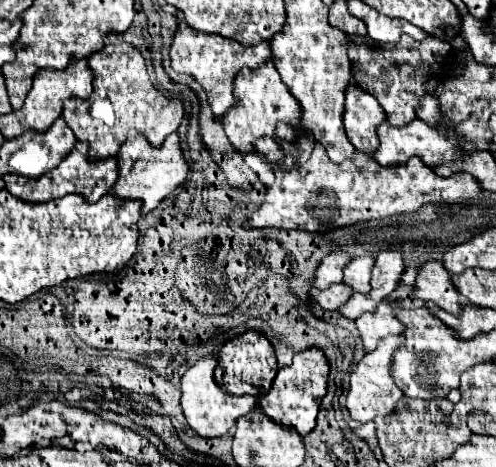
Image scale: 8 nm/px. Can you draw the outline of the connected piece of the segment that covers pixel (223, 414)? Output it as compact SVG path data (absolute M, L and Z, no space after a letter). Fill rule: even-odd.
M217 351L201 357L193 367L189 367L181 377L181 407L187 417L189 427L201 437L221 437L229 431L231 423L245 415L255 403L257 397L251 395L227 395L219 383L215 383L215 367L217 367Z

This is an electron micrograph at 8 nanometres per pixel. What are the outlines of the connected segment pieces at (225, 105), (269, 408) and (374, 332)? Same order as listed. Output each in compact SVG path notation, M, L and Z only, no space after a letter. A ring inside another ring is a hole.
M181 27L175 33L175 41L171 45L171 67L179 73L191 73L207 91L209 103L215 115L223 115L231 107L235 107L235 95L231 91L231 79L225 75L225 55L243 55L243 53L269 53L269 41L263 41L255 47L243 47L241 43L221 37L195 31L191 27Z
M319 347L299 351L295 353L293 363L289 367L279 369L271 391L265 397L261 397L259 405L275 423L293 425L301 435L307 435L315 427L321 399L327 393L327 377L329 377L329 361Z
M379 303L377 311L363 313L357 319L357 327L361 331L363 345L367 351L375 349L375 345L381 339L403 333L403 323L399 323L399 319L395 319L395 311L399 311L399 303L387 303L387 305Z

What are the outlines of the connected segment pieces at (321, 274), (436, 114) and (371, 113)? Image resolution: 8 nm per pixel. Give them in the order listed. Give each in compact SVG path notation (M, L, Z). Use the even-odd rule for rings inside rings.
M345 249L333 251L329 255L323 257L323 261L319 263L317 271L315 271L315 289L327 289L333 283L343 281L343 267L347 267L347 263L353 259L351 253L347 253Z
M427 95L419 107L417 107L417 117L431 123L431 125L437 125L439 121L445 121L441 111L439 111L439 105L437 105L437 99L433 95Z
M349 85L345 91L345 131L355 149L373 155L379 147L377 127L387 119L385 111L379 107L377 99L359 89L359 85Z

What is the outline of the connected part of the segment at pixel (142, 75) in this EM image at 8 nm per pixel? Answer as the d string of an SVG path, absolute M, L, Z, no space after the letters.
M117 37L115 41L109 41L103 51L89 57L89 67L95 75L95 95L91 95L89 99L67 101L63 105L63 119L73 129L79 141L89 143L93 159L117 155L131 129L141 131L157 147L169 133L177 131L185 115L183 101L167 99L159 89L151 85L145 71L145 59L139 49Z

